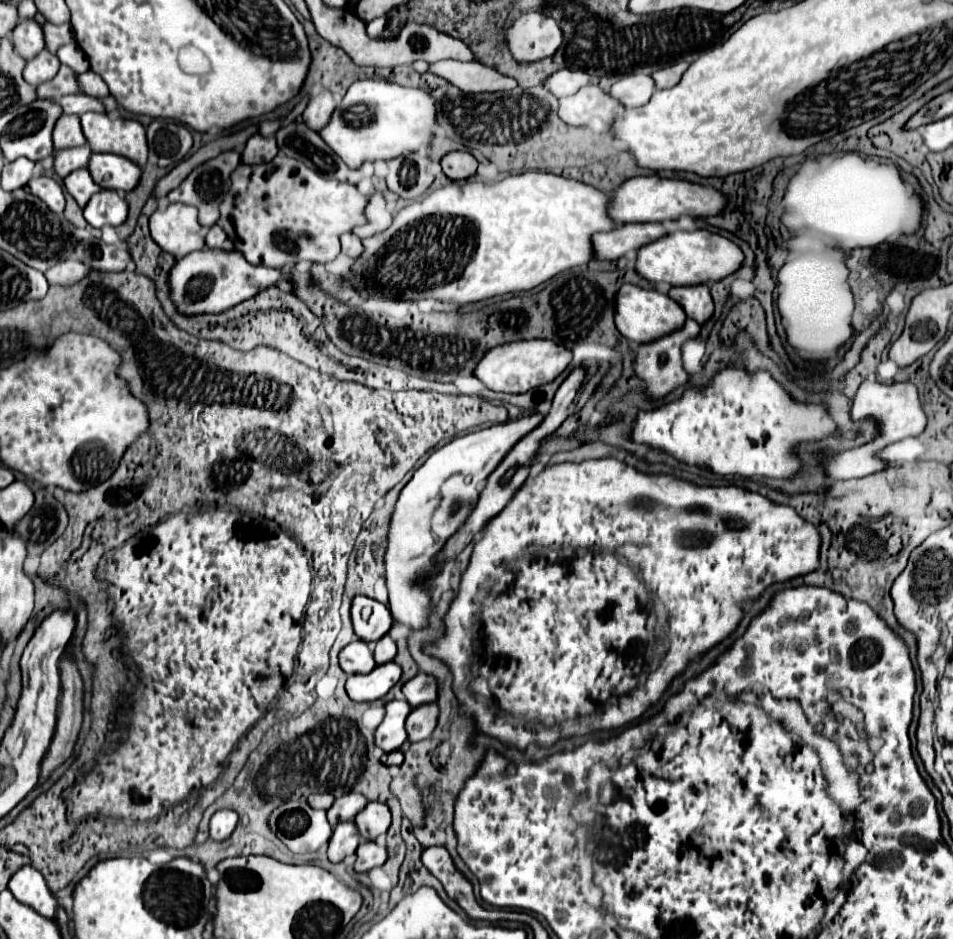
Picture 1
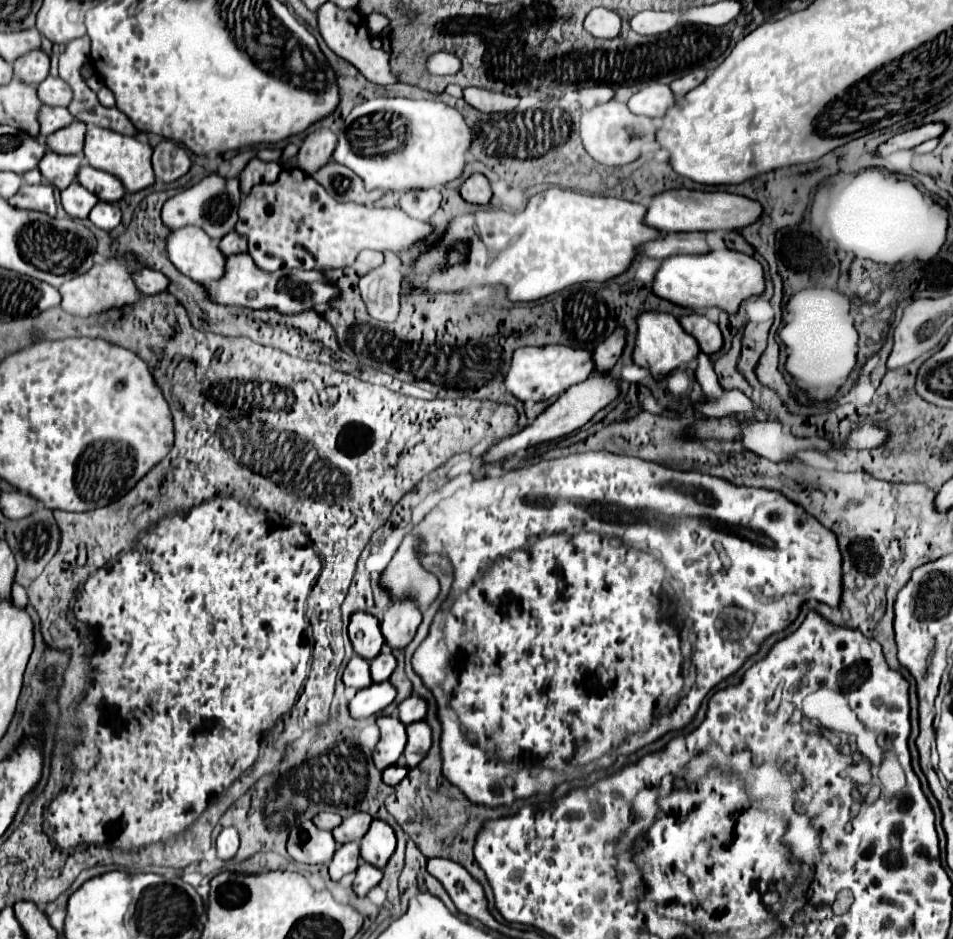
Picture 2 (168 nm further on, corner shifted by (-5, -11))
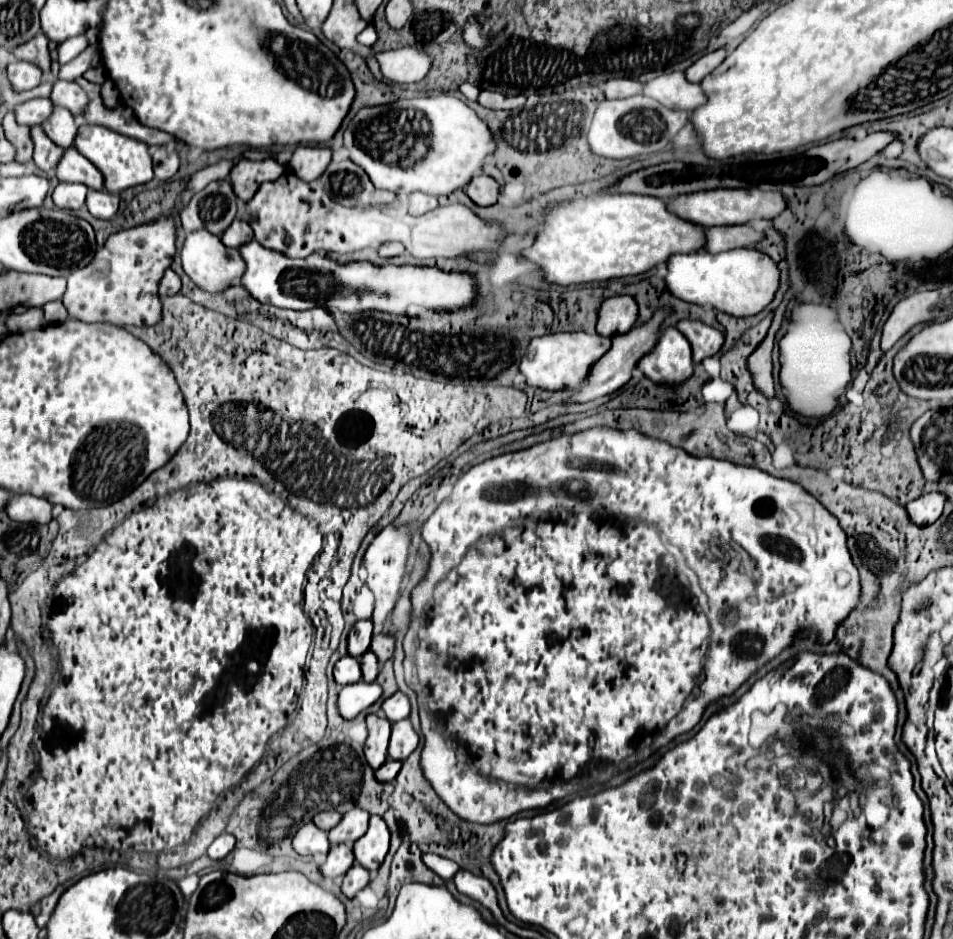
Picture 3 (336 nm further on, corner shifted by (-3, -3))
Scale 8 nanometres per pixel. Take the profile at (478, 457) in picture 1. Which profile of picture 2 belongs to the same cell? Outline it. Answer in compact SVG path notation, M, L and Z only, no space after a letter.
M593 374L589 376L585 382L581 384L575 384L571 386L569 390L565 390L545 412L541 412L535 422L527 428L523 428L521 432L509 436L509 438L503 438L503 440L497 440L495 444L491 444L483 456L481 456L481 464L493 464L493 462L503 462L507 460L509 456L517 454L519 450L527 450L531 446L537 446L541 442L547 442L547 440L553 440L553 438L559 438L559 436L567 436L575 430L579 430L583 424L587 424L601 408L605 408L609 402L613 402L617 398L619 390L617 390L617 384L613 380L611 374Z

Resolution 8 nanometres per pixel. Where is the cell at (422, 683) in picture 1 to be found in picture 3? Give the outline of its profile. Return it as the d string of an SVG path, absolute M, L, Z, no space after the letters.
M395 692L393 696L385 698L383 700L383 712L385 712L385 718L389 718L391 722L397 722L397 720L403 720L409 716L409 700L403 692Z

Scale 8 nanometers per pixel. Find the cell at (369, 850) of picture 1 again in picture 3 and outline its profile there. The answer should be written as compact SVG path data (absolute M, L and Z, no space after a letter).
M353 864L351 870L345 874L343 878L343 886L341 886L341 892L347 896L347 898L353 898L361 888L365 888L369 884L369 872L365 868L361 868L359 864Z

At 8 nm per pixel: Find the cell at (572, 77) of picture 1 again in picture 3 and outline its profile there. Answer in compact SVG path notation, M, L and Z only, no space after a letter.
M615 78L605 82L603 92L607 98L627 98L627 96L635 96L641 94L641 88L645 84L637 82L637 80L629 80L629 78Z

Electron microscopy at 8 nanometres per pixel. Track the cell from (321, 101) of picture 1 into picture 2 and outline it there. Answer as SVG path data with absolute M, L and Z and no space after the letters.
M331 130L311 132L299 148L299 154L297 154L299 168L307 174L319 170L323 164L331 160L335 146L337 146L337 136Z

